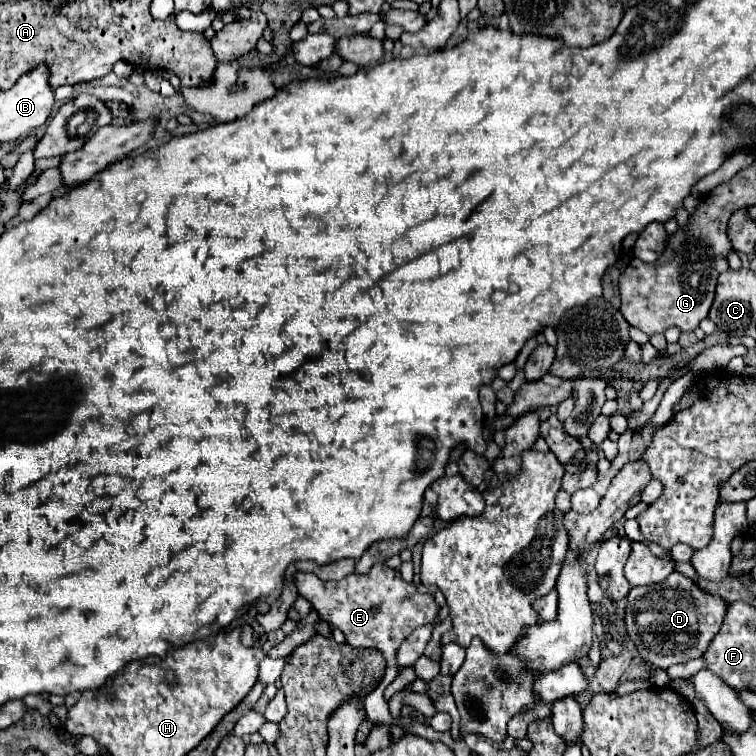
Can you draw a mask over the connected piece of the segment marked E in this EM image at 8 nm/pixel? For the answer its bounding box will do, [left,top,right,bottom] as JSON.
[295,564,439,724]

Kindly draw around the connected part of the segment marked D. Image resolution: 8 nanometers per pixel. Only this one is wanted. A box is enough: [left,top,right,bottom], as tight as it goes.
[625,572,727,670]

